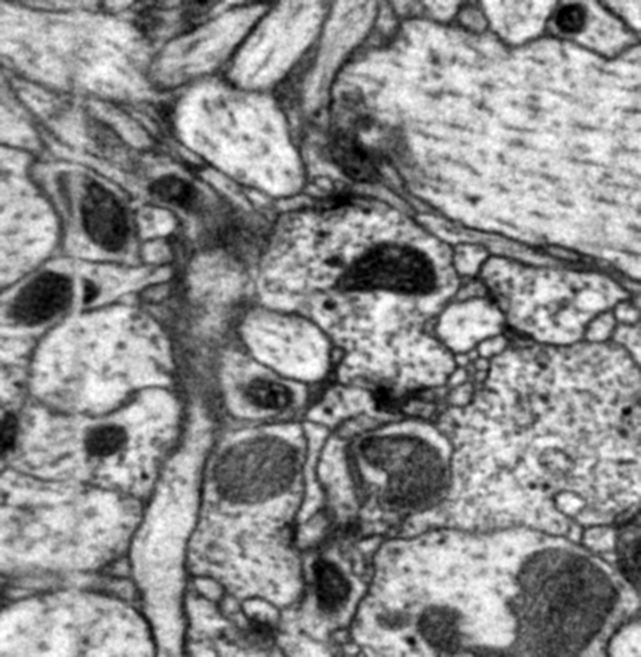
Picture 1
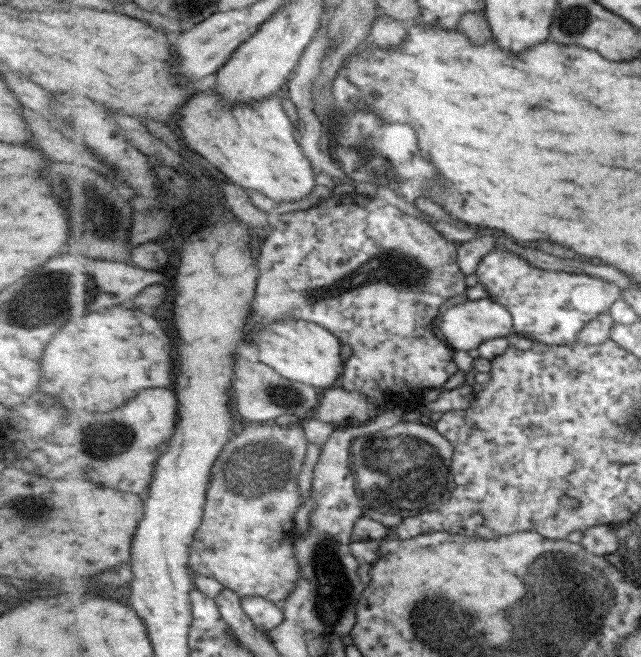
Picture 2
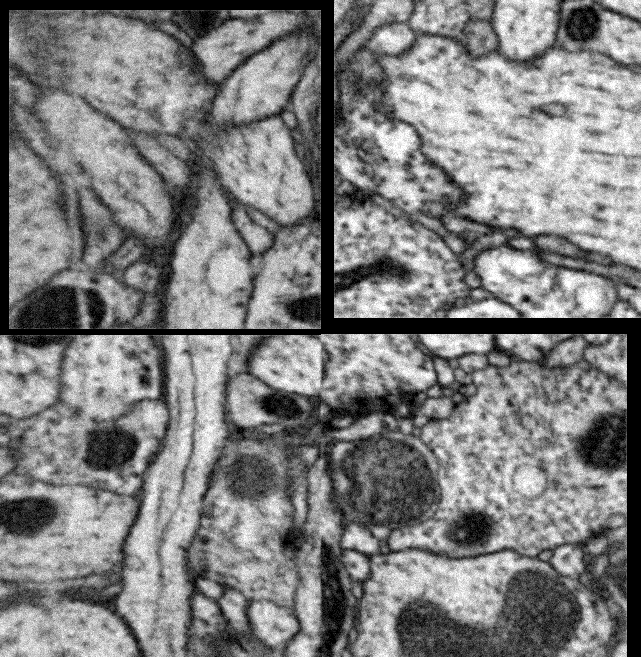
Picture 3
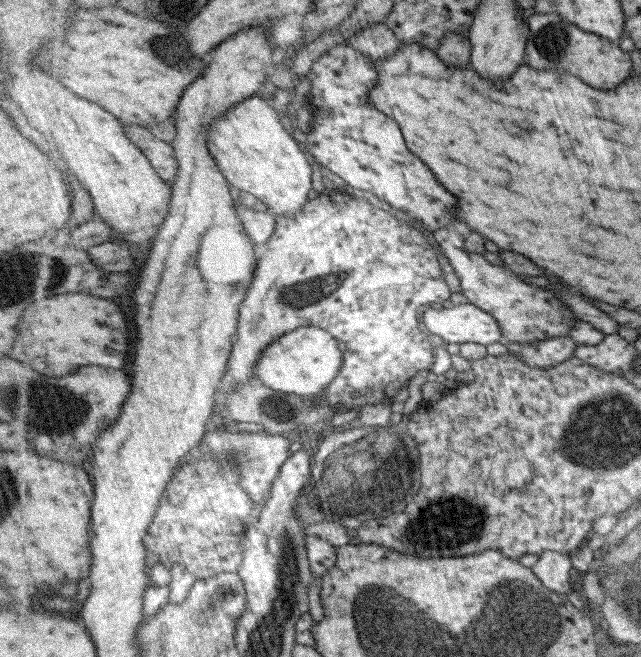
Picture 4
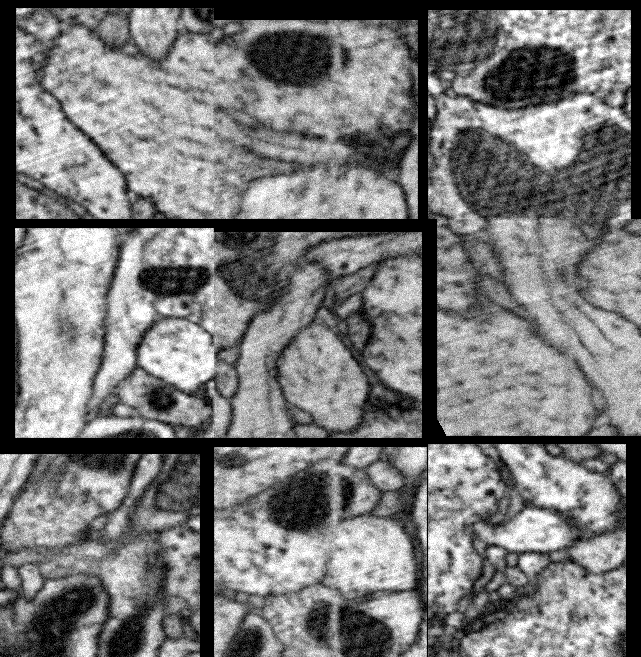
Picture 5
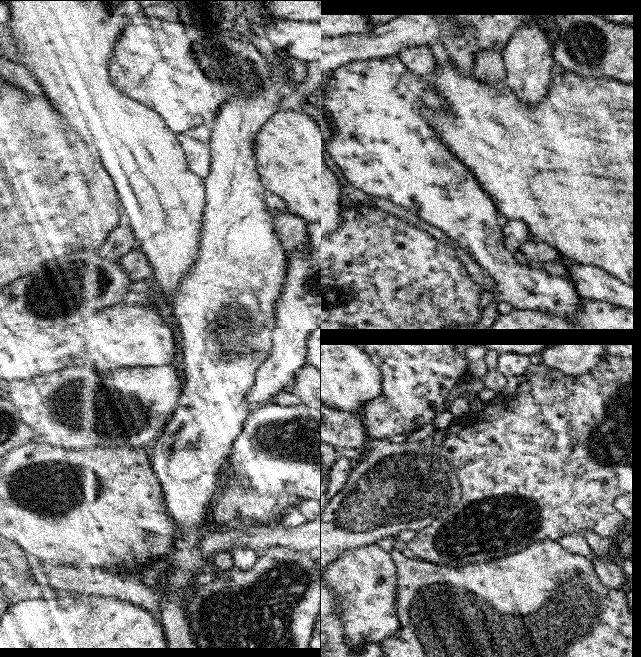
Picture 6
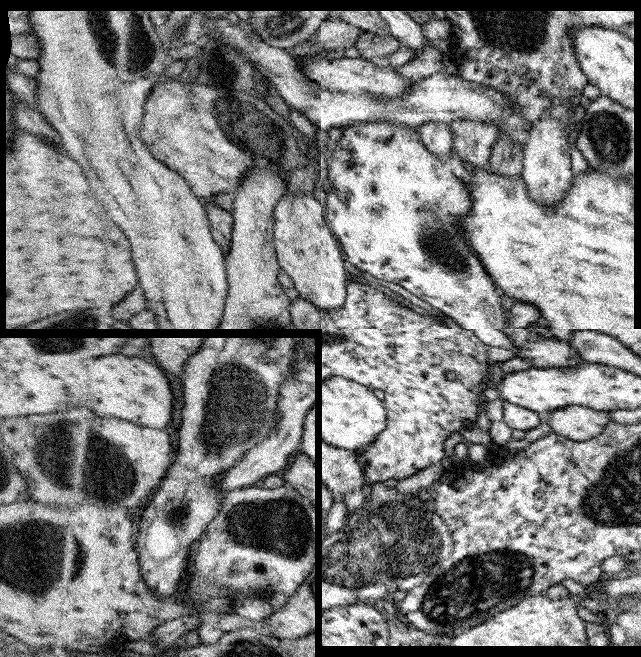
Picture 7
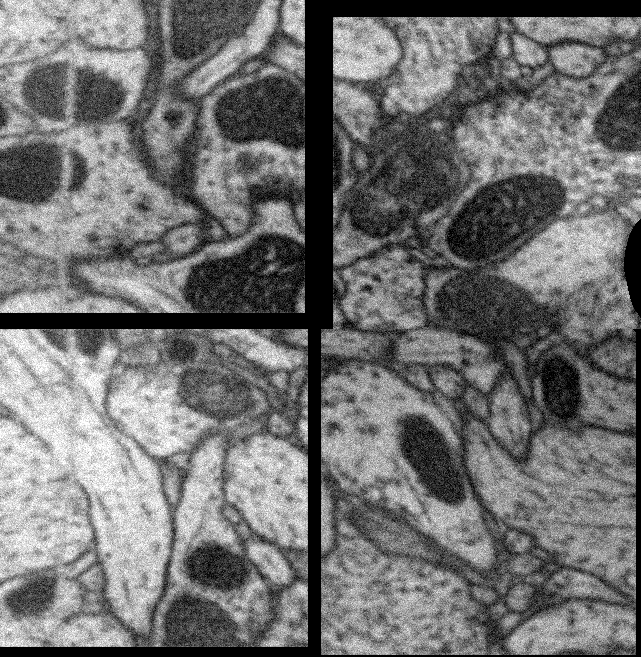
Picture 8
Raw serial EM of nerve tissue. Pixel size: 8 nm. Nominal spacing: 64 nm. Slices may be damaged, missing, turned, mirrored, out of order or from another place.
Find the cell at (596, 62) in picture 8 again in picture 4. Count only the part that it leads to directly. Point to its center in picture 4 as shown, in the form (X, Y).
(543, 354)

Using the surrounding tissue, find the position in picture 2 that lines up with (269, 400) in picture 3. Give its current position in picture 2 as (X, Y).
(287, 393)

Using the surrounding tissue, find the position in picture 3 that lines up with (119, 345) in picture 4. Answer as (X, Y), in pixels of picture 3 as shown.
(152, 373)

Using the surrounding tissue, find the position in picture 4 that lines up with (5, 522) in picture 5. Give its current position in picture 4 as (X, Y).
(153, 518)

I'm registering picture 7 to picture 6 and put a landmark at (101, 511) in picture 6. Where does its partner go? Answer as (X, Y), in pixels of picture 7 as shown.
(76, 590)

